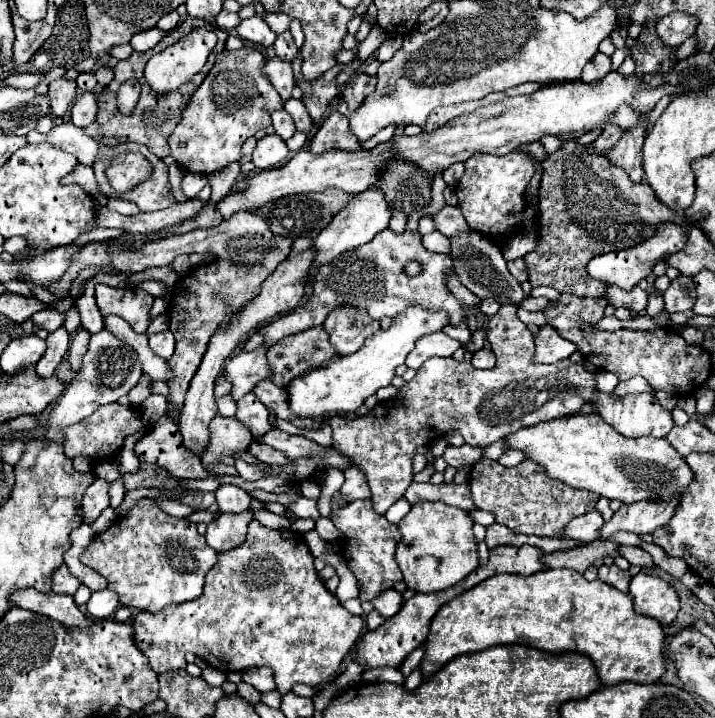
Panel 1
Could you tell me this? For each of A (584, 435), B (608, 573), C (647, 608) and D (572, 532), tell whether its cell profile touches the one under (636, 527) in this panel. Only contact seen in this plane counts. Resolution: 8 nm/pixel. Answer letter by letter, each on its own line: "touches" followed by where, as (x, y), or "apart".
A: touches (651, 501)
B: apart
C: apart
D: touches (599, 529)

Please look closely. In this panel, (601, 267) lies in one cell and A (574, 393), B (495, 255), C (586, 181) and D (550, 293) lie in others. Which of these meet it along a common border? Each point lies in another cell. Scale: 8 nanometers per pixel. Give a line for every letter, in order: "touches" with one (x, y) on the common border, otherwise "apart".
A: apart
B: apart
C: touches (625, 249)
D: apart

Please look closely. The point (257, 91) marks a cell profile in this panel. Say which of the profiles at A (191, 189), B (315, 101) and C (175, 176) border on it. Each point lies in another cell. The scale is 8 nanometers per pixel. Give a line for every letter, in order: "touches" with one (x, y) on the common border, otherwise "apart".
A: touches (196, 172)
B: apart
C: touches (181, 165)

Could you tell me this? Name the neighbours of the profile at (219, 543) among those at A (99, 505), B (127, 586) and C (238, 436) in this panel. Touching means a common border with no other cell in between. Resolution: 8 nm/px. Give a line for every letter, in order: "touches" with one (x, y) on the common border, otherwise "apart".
A: apart
B: touches (210, 546)
C: apart

